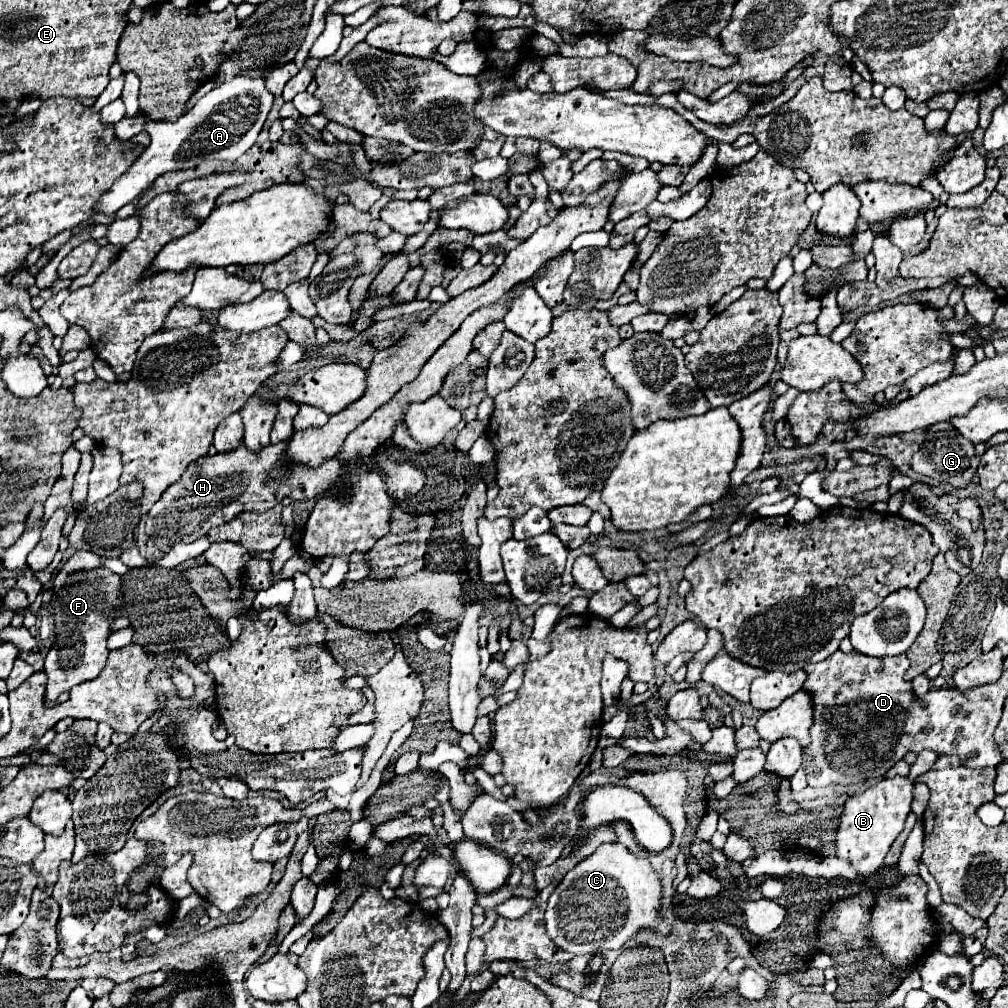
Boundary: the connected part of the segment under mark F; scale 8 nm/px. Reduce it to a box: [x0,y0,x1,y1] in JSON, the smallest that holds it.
[45,550,121,700]

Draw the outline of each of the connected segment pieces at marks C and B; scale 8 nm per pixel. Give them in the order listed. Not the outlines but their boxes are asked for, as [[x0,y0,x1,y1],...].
[[545,844,671,954],[835,776,913,878]]

